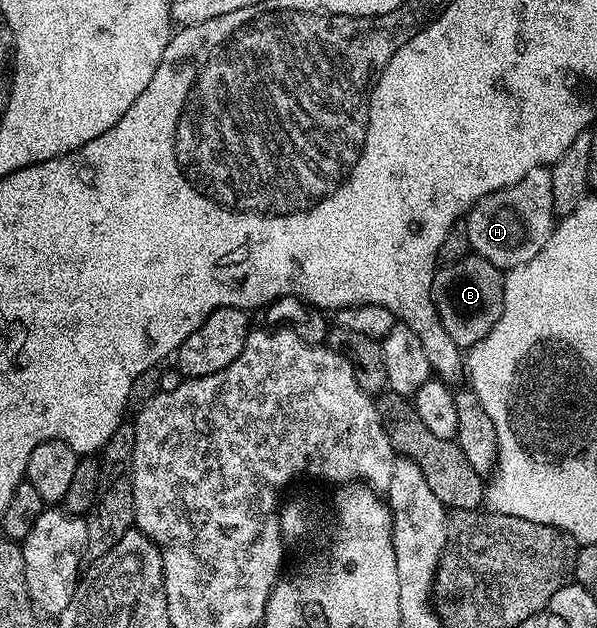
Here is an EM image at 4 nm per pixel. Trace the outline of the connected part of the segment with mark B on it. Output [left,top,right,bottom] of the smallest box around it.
[432,253,504,349]

